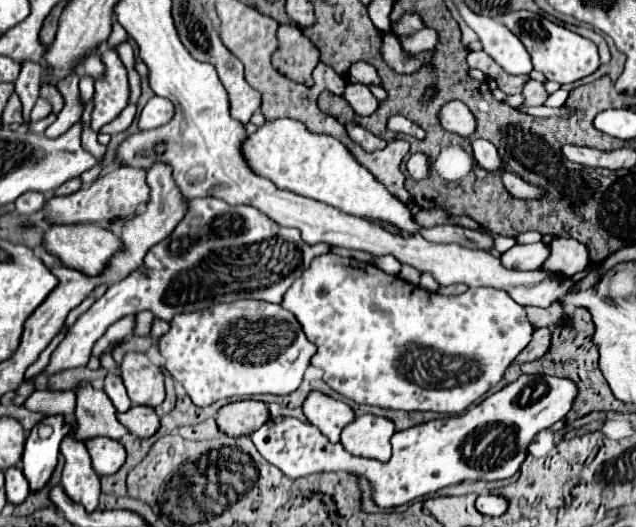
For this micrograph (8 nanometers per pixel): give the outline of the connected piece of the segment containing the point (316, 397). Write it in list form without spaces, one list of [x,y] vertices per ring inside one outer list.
[[[312,390],[308,394],[302,404],[302,412],[330,442],[338,442],[342,428],[354,420],[354,410],[346,402],[330,398],[320,390]]]

